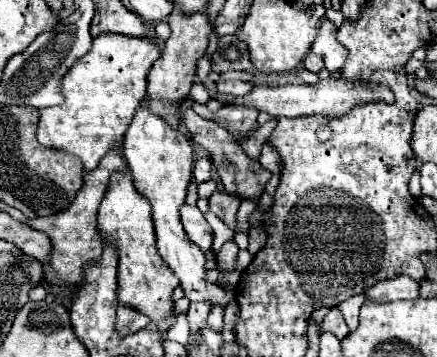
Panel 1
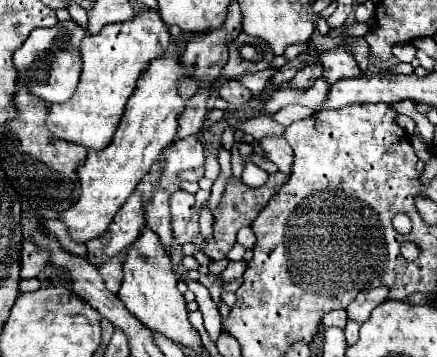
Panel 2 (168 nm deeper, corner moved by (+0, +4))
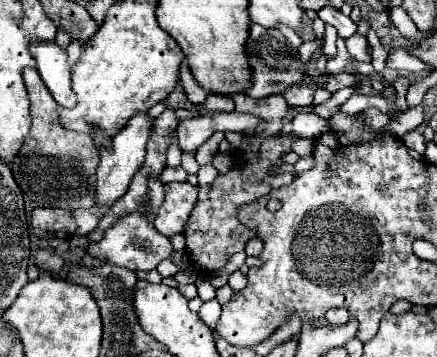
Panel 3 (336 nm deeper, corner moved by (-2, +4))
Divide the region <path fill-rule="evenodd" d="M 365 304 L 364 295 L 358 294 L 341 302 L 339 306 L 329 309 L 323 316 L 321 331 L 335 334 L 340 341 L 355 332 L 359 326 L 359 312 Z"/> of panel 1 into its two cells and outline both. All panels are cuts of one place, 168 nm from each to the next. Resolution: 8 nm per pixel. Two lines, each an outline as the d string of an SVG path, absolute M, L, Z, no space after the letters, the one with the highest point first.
M358 294L348 298L348 300L344 300L337 306L341 314L344 315L349 333L355 332L359 326L359 312L363 304L365 304L364 295Z
M337 307L329 309L328 313L323 316L321 331L335 334L340 341L348 337L349 329L340 309Z

